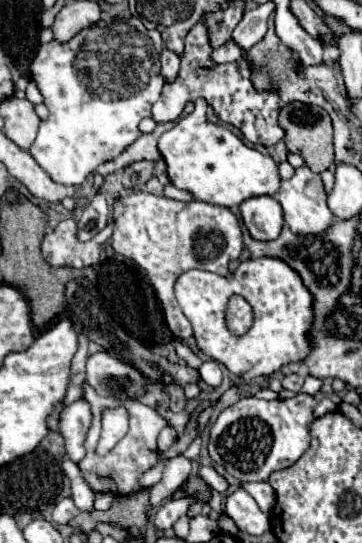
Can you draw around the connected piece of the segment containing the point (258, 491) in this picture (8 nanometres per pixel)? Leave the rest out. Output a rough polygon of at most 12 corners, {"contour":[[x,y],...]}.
{"contour":[[248,482],[244,490],[254,496],[262,512],[270,512],[274,490],[268,482]]}

